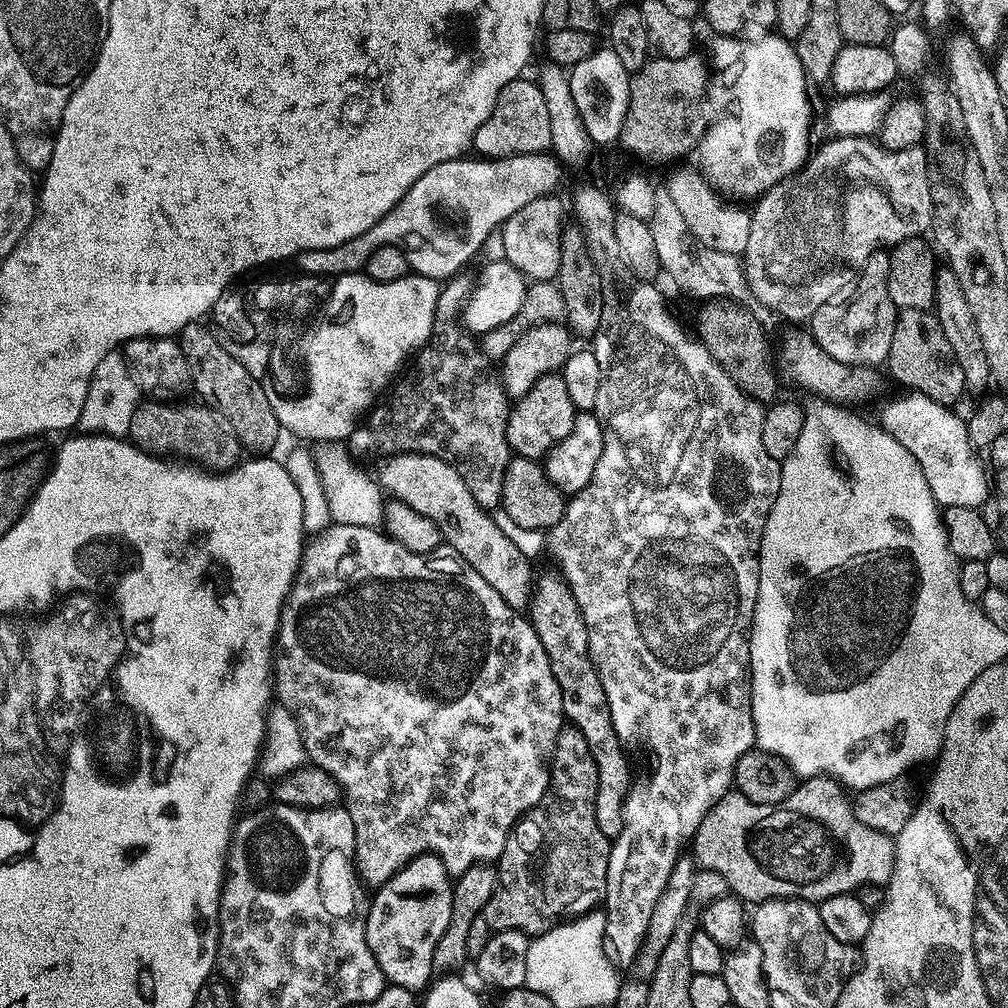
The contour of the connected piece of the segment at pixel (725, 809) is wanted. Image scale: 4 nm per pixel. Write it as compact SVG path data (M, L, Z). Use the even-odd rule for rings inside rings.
M812 778L797 783L791 794L777 804L755 804L740 792L730 790L704 815L696 835L690 840L691 855L701 869L722 874L731 895L741 901L807 900L819 902L837 896L852 894L863 884L888 886L895 874L896 846L893 837L858 822L858 814L843 787L831 792L816 788Z

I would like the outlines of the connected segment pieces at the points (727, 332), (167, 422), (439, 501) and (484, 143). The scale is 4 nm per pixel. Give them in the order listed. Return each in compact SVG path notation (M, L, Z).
M709 299L700 314L699 343L726 370L726 374L741 388L749 400L772 402L777 399L780 384L776 381L776 364L772 361L772 348L754 313L743 303L728 299Z
M148 398L136 405L134 418L130 418L127 439L145 452L177 454L210 470L236 467L241 459L242 449L234 430L230 430L230 422L226 422L226 418L218 409L203 402L167 404L164 400L167 399Z
M401 452L380 461L380 469L374 472L374 476L381 489L392 500L401 500L410 506L410 510L418 510L418 514L430 518L430 522L438 526L443 543L449 544L455 555L474 566L474 570L478 570L478 574L502 594L509 606L523 609L534 586L529 557L524 556L502 530L498 530L495 515L470 494L459 467L442 457L422 452Z
M521 78L510 82L502 90L502 94L498 94L498 102L494 106L490 118L486 118L486 122L482 122L482 126L478 126L478 130L472 139L471 147L474 149L474 152L476 148L475 155L477 157L501 160L507 156L521 156L522 154L530 154L531 152L547 152L553 147L553 122L552 115L546 111L545 89L540 89L534 81L528 79Z

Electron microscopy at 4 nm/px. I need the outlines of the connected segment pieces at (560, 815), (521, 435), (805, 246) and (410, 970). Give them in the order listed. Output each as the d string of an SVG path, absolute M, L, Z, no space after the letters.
M561 728L544 797L508 833L494 894L480 916L470 922L470 938L466 938L469 957L482 954L482 946L490 942L493 932L518 930L535 938L561 921L593 911L603 901L612 846L610 837L598 830L597 778L598 766L594 766L586 738L577 728Z
M563 375L543 376L535 383L530 394L519 397L511 405L506 426L509 449L515 455L525 456L537 462L543 461L548 452L562 442L570 434L570 430L574 430L576 413L574 402L570 402L570 393L566 391Z
M828 138L797 172L779 180L765 192L762 200L768 205L752 212L750 238L742 255L749 290L755 302L773 308L778 315L808 322L821 306L833 303L844 287L855 285L870 254L891 250L904 240L923 237L932 228L932 178L928 153L923 147L891 152L881 148L872 138Z
M421 855L414 857L408 864L402 865L386 883L377 887L368 912L363 917L366 946L370 946L370 954L374 954L374 962L382 970L385 981L397 988L405 988L414 994L420 994L434 980L434 946L438 946L438 938L446 934L446 925L450 922L450 906L452 905L453 877L438 856Z

